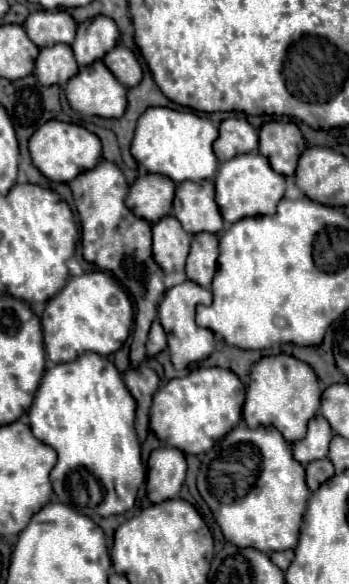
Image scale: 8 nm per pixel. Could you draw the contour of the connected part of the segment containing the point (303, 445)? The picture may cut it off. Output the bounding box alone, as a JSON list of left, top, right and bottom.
[294,416,332,466]

